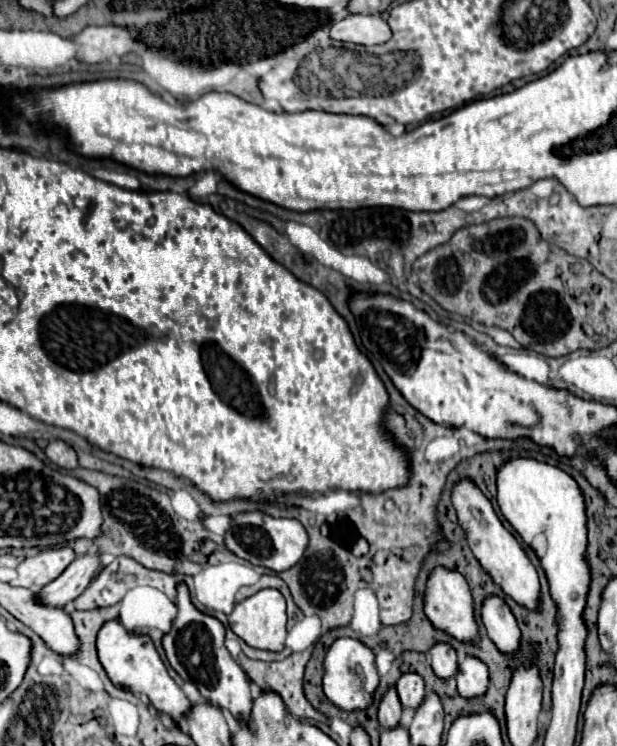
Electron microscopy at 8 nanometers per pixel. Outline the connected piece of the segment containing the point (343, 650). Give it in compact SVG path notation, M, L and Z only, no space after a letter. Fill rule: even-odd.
M339 638L331 644L325 656L325 676L323 676L323 692L327 700L339 710L365 710L373 702L373 694L379 686L379 676L375 670L375 654L371 648L353 638Z

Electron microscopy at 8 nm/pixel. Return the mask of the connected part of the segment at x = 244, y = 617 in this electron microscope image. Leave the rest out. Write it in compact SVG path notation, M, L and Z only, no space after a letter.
M267 588L257 592L255 596L235 604L233 612L229 614L229 626L231 630L251 648L259 648L259 650L269 650L269 652L281 652L285 648L285 630L287 624L287 616L285 616L285 598L281 596L281 592Z

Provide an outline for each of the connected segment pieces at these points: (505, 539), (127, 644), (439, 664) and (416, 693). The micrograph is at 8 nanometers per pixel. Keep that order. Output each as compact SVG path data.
M465 480L461 484L455 486L453 490L453 506L457 510L459 516L459 524L465 528L467 532L467 540L469 546L475 554L475 558L479 560L479 564L483 566L483 570L493 578L493 582L507 594L511 596L519 606L531 610L531 612L539 612L541 604L539 604L539 594L541 594L541 584L539 584L539 574L535 570L535 566L531 564L531 560L527 558L527 554L523 552L521 544L515 540L515 536L503 528L501 520L497 518L497 514L493 512L491 502L481 494L481 490Z
M113 620L107 622L99 636L97 636L97 652L99 652L99 662L103 664L109 680L119 686L127 688L133 694L143 694L149 698L149 704L157 708L161 714L167 714L173 718L173 722L179 726L179 722L185 718L185 712L193 708L193 702L183 694L183 690L175 684L175 680L169 676L163 660L159 658L159 652L155 650L155 644L151 642L149 636L137 636L129 634L121 622Z
M435 644L429 652L431 668L437 678L449 682L453 676L457 676L457 654L447 644Z
M403 674L397 682L397 694L399 694L399 700L401 700L401 706L403 708L411 708L411 710L417 710L421 706L421 700L425 698L425 686L423 686L423 680L419 674Z

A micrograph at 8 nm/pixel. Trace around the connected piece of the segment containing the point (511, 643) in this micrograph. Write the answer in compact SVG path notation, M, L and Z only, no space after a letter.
M485 598L481 618L489 638L497 644L499 652L519 652L521 630L517 626L515 616L501 598Z

